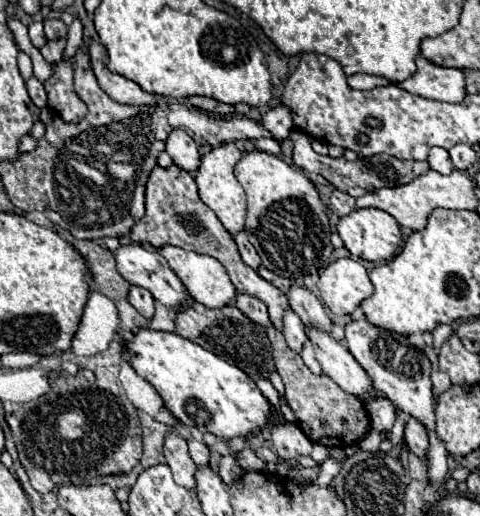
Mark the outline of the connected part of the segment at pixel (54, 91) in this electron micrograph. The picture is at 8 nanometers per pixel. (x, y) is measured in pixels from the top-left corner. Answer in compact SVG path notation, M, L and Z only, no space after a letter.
M73 60L53 64L53 78L45 82L49 94L49 108L65 122L79 122L85 114L85 104L73 92Z

